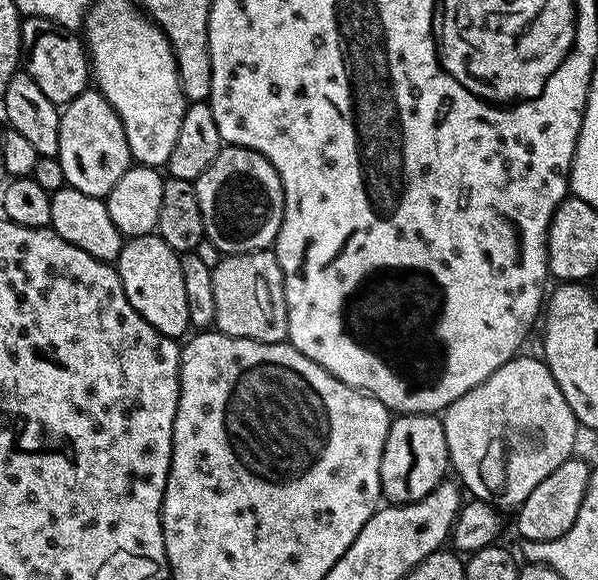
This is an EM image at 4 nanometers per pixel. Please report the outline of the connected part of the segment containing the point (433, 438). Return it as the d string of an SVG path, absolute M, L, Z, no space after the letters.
M432 413L395 416L390 422L388 439L384 443L384 455L380 459L383 498L395 505L407 505L424 499L424 495L428 495L437 485L442 484L449 465L448 443L441 416Z

